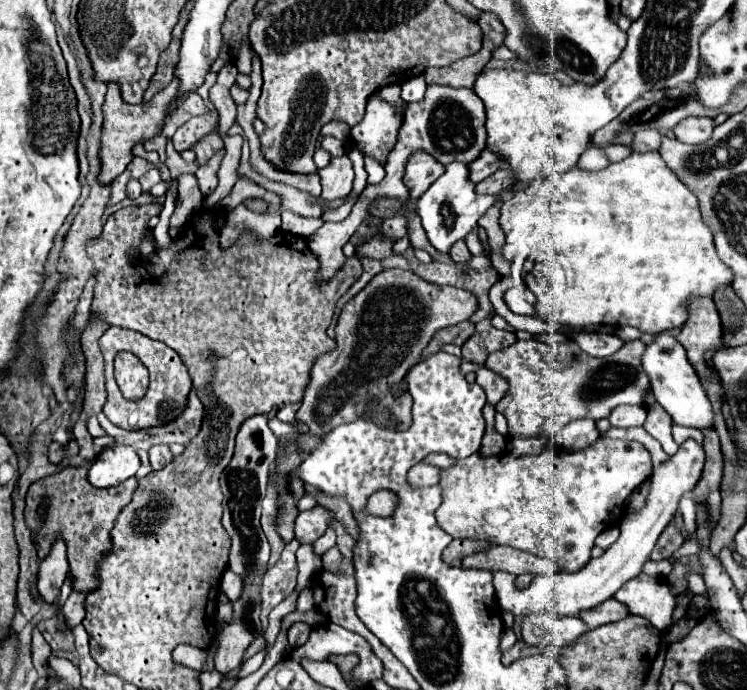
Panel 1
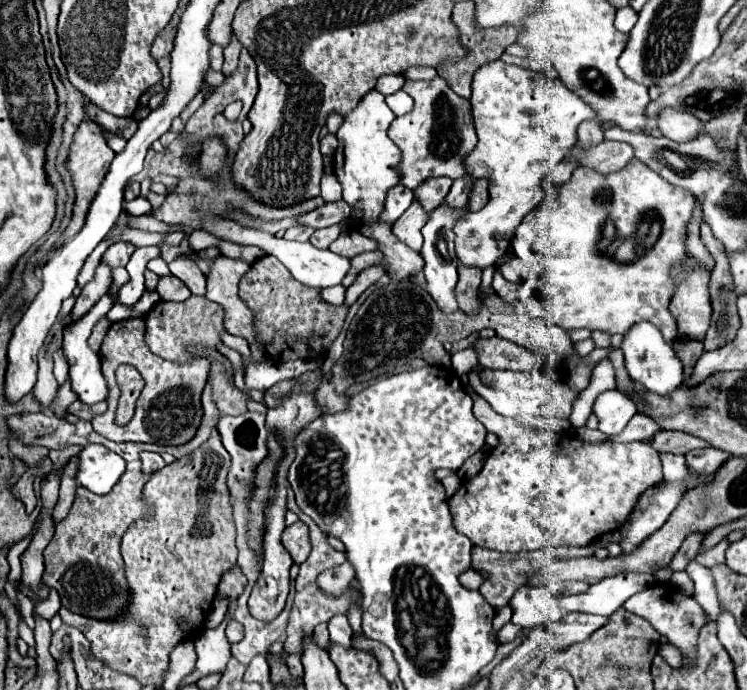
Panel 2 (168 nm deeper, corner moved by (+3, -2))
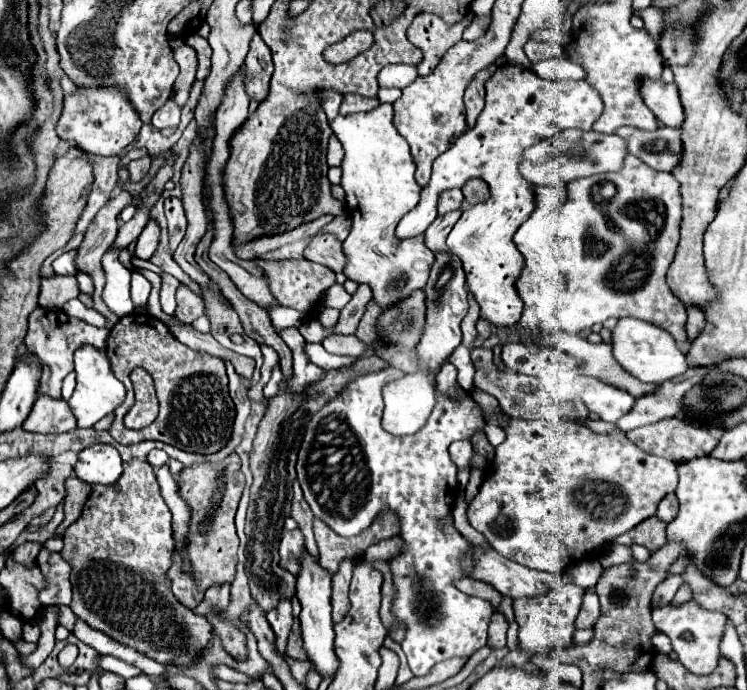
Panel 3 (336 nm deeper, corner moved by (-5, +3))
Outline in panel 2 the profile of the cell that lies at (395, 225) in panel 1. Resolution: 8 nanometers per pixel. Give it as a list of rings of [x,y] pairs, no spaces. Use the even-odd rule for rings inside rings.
[[[344,231],[332,245],[330,251],[336,255],[342,255],[346,259],[356,257],[358,253],[364,251],[374,251],[376,243],[372,243],[372,239],[364,239],[364,235],[356,235],[354,231]]]

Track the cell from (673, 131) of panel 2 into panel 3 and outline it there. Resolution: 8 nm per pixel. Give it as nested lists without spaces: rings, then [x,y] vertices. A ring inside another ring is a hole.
[[[646,80],[642,84],[642,98],[664,126],[680,128],[684,124],[684,106],[680,102],[676,84],[664,84],[662,80]]]

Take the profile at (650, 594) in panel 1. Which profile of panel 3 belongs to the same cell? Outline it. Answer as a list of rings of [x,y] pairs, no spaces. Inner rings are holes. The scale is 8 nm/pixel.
[[[690,600],[678,606],[674,604],[658,606],[656,610],[652,610],[652,622],[658,628],[658,632],[664,632],[672,640],[672,648],[678,654],[678,660],[692,674],[710,674],[718,666],[718,658],[720,658],[718,646],[720,646],[720,638],[724,634],[724,624],[726,624],[724,614],[716,610],[704,610],[698,602]]]

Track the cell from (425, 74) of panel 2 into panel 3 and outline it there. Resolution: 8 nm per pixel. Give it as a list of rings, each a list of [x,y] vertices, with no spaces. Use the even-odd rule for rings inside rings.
[[[418,14],[412,20],[408,28],[408,38],[414,46],[418,46],[424,52],[424,60],[418,64],[420,76],[432,74],[440,58],[446,54],[448,48],[452,48],[462,38],[462,32],[470,22],[472,22],[472,16],[462,18],[458,24],[448,26],[438,16],[432,16],[432,14]]]

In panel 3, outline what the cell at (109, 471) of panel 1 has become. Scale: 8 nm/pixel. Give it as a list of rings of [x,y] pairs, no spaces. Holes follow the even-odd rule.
[[[112,444],[88,446],[78,454],[76,476],[86,484],[116,484],[122,474],[122,458]]]

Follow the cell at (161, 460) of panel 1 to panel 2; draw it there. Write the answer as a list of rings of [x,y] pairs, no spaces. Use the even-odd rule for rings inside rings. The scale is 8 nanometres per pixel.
[[[142,453],[140,461],[142,461],[142,471],[148,473],[148,475],[160,471],[166,465],[158,453]]]

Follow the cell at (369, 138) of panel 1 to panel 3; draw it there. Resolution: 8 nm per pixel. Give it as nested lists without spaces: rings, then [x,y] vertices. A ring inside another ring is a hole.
[[[382,102],[378,108],[368,110],[368,112],[336,116],[336,120],[330,124],[346,152],[346,156],[342,160],[342,182],[340,184],[346,192],[346,210],[352,218],[352,230],[350,230],[350,236],[344,240],[344,254],[348,256],[344,274],[346,274],[346,278],[350,278],[358,284],[368,284],[372,288],[374,298],[380,308],[396,304],[398,300],[406,298],[416,288],[424,288],[424,284],[428,280],[428,272],[434,262],[432,250],[428,250],[424,246],[424,236],[406,238],[406,240],[396,238],[396,226],[398,226],[400,218],[404,218],[404,214],[408,214],[418,204],[422,188],[414,180],[416,162],[410,154],[410,146],[394,128],[392,118],[394,118],[392,104]]]

